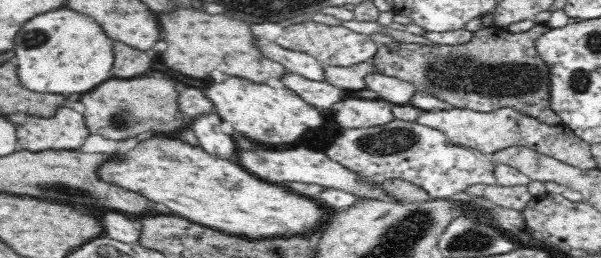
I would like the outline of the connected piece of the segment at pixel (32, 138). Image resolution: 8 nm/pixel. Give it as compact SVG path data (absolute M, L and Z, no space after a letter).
M66 106L58 108L52 118L27 115L24 124L18 124L16 130L17 144L29 152L80 148L88 136L82 114Z

